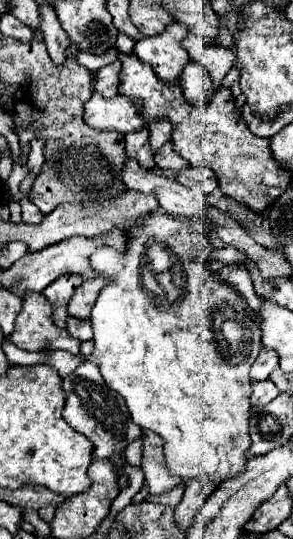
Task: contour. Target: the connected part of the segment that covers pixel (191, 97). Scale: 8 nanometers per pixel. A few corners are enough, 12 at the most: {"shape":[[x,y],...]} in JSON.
{"shape":[[195,60],[183,70],[181,88],[191,104],[214,94],[207,70]]}

